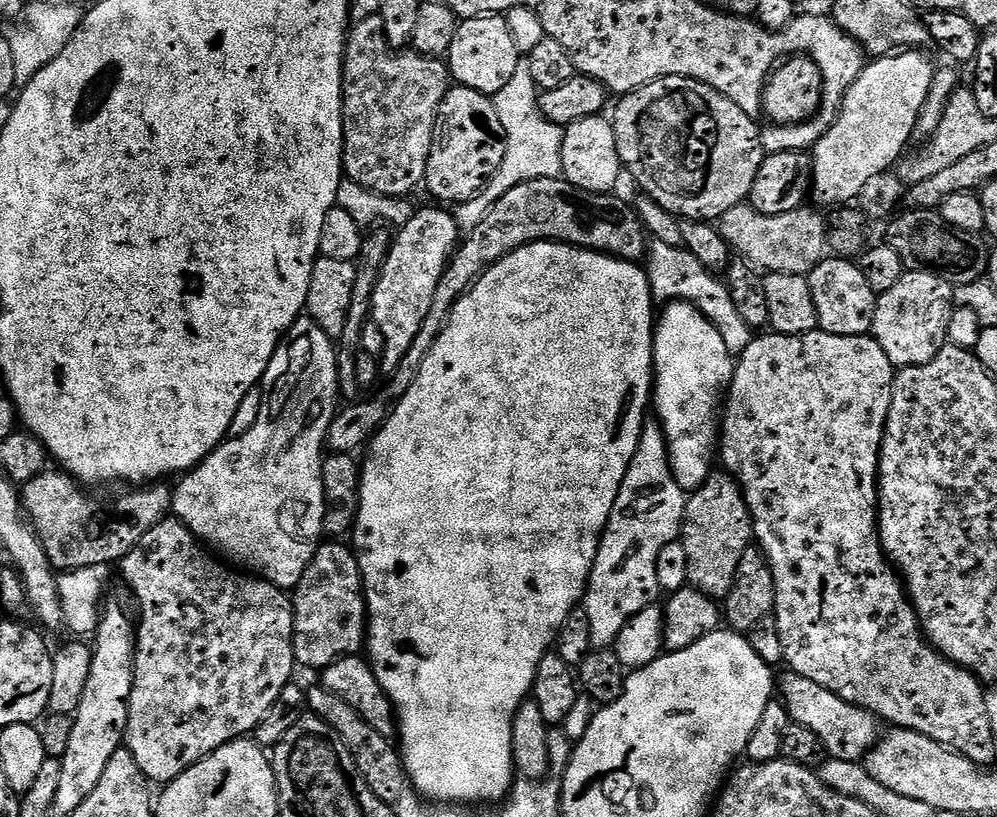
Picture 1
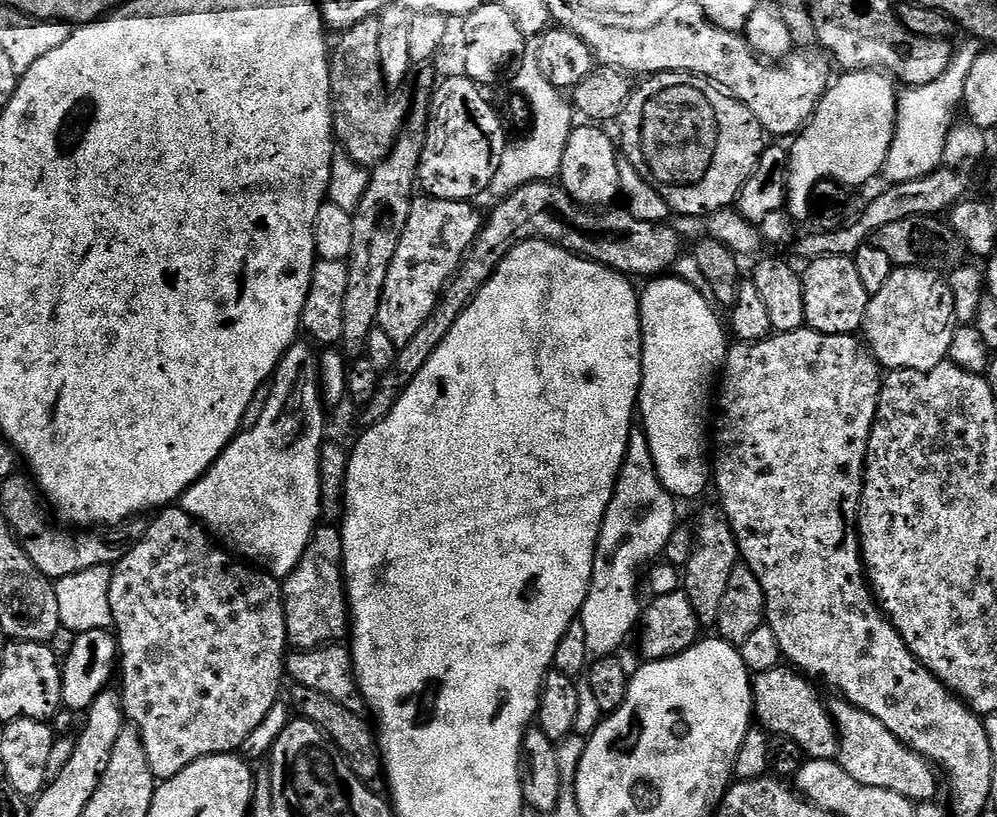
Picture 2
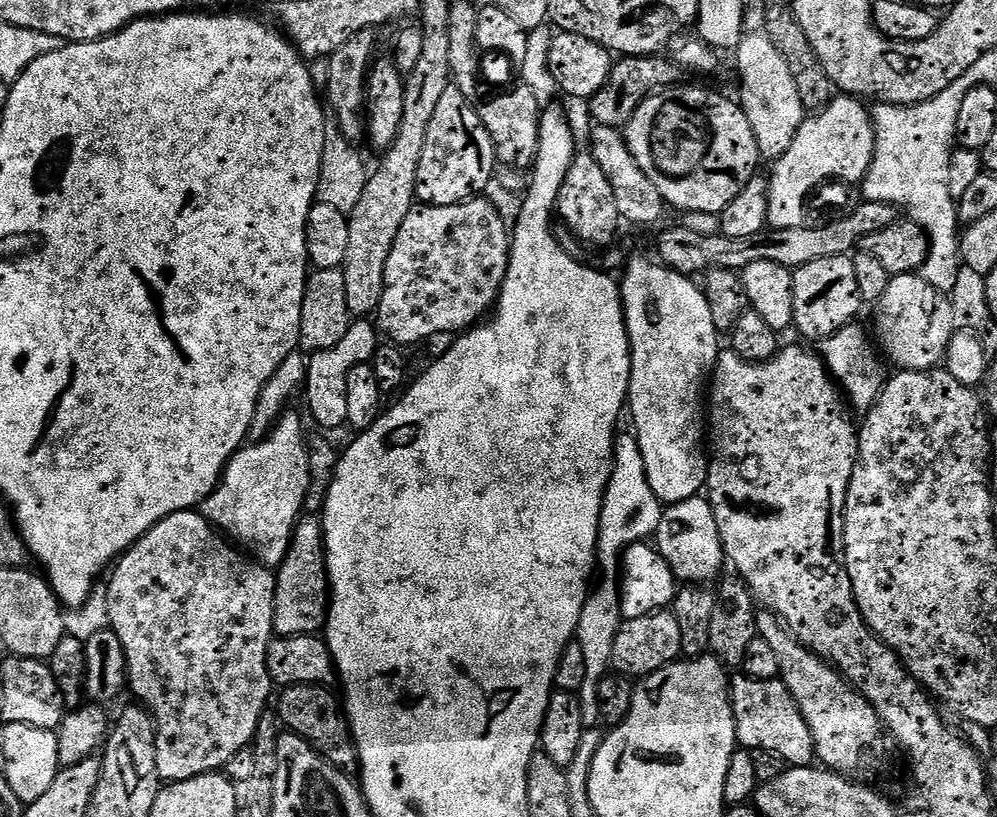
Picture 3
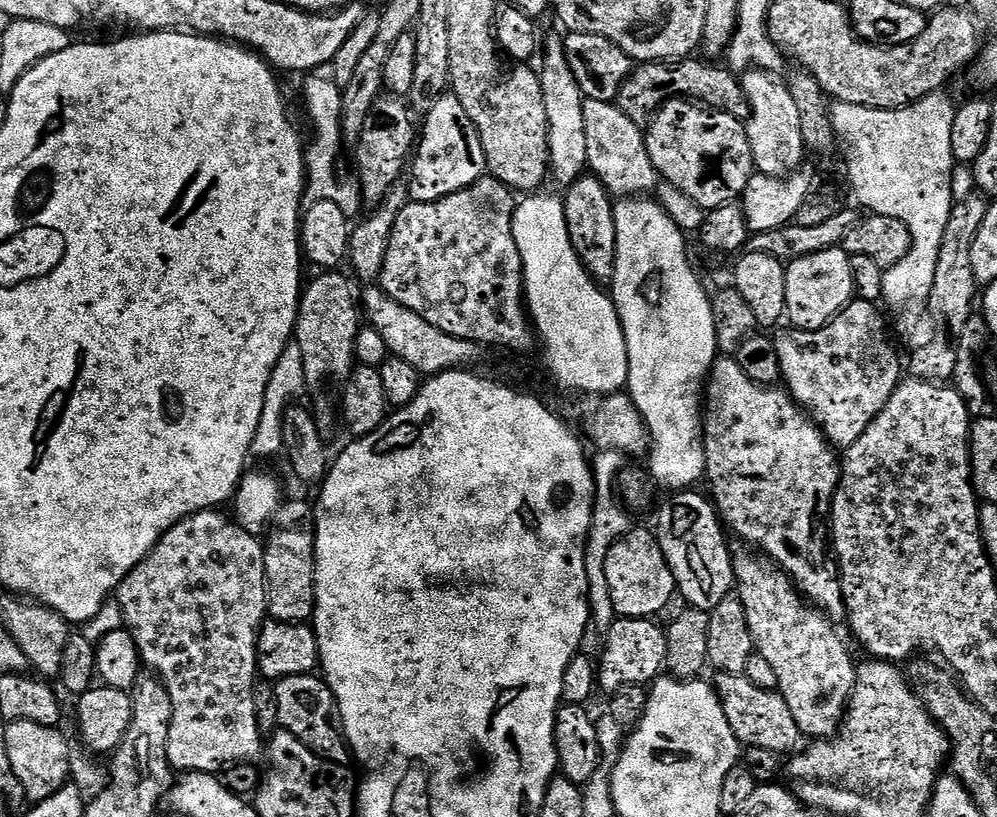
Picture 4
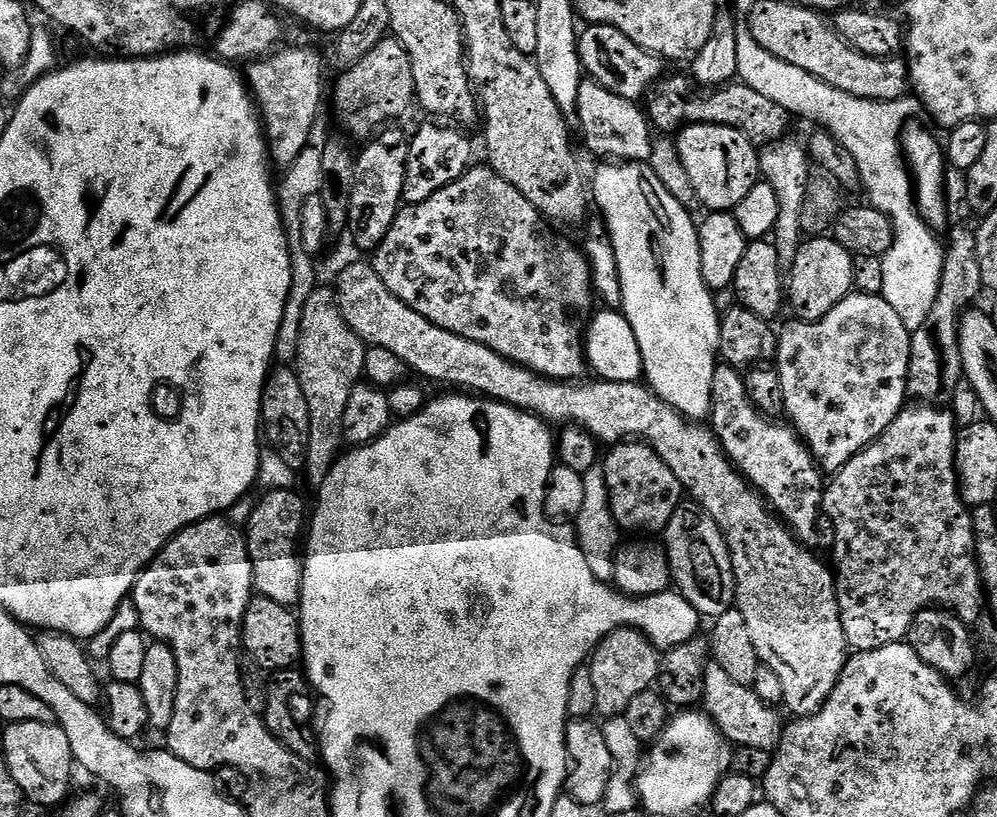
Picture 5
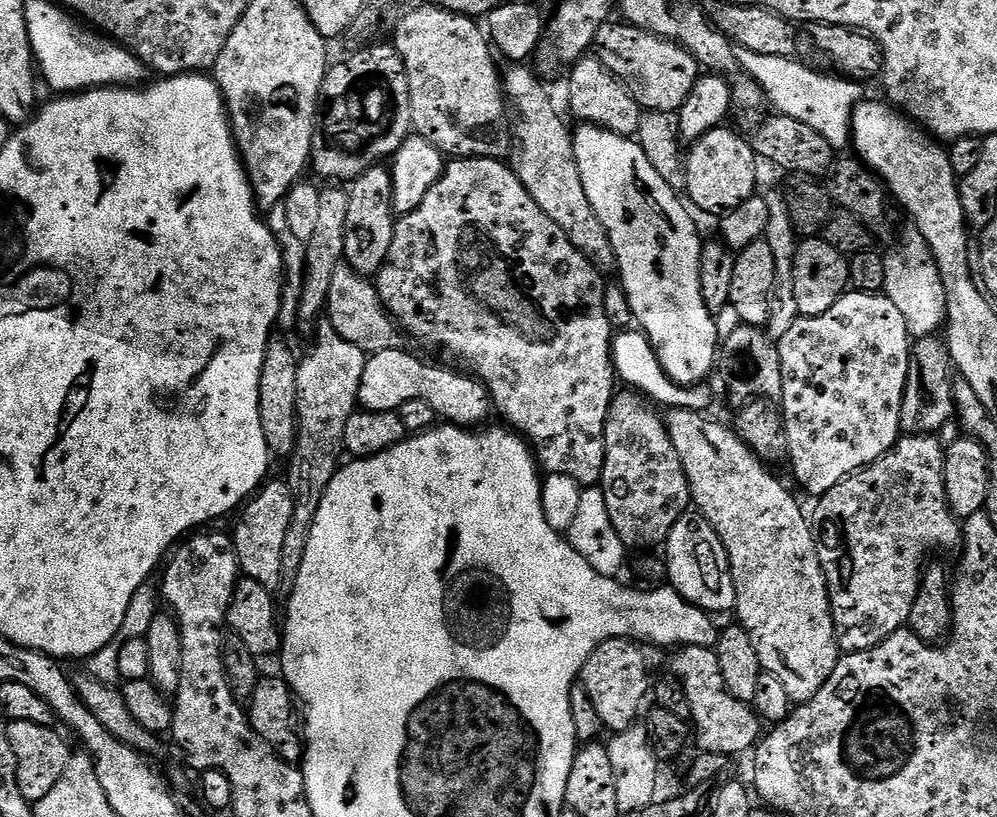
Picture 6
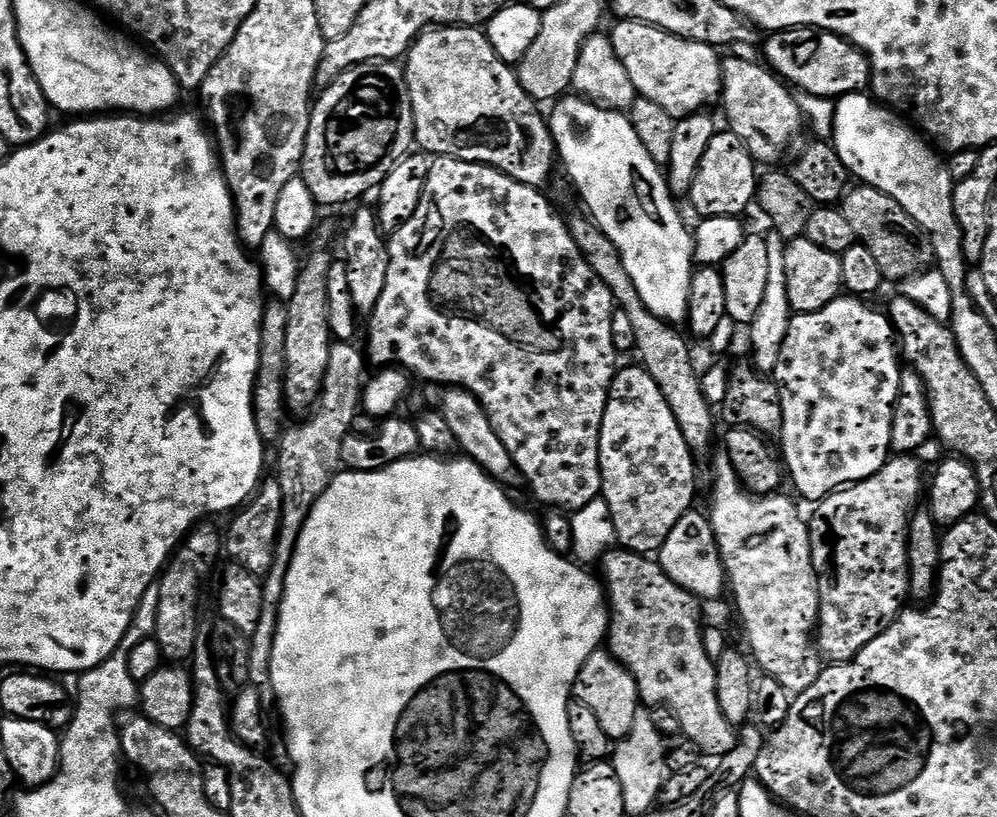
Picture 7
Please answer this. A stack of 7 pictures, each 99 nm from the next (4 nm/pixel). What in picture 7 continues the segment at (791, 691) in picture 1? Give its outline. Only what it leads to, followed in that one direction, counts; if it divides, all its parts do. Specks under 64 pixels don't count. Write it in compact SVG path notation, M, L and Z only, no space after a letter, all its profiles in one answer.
M613 547L599 561L598 568L604 571L602 584L606 589L606 603L610 613L606 648L613 658L626 665L630 674L634 674L641 701L648 706L672 708L680 723L683 739L688 739L685 741L701 753L704 751L713 758L730 753L735 748L737 729L726 722L722 706L718 706L716 666L704 645L704 628L700 624L701 601L670 579L664 573L659 559L643 552L629 552L627 548Z

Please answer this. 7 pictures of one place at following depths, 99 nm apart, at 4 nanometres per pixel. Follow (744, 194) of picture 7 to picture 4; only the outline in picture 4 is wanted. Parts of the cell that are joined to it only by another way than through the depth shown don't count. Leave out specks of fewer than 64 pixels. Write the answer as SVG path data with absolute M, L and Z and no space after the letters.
M685 99L666 102L646 125L644 141L650 162L654 162L656 167L657 177L666 183L673 183L705 210L739 201L754 175L747 127L738 118L717 108L705 108L703 104Z

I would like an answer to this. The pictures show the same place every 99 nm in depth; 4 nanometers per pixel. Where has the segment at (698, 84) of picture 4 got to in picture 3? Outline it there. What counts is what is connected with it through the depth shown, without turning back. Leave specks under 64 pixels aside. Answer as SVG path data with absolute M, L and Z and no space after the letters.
M667 55L655 56L626 56L617 59L610 70L610 78L590 97L592 116L595 123L603 128L623 129L628 120L642 106L646 97L653 92L661 92L663 88L674 88L681 83L682 69L675 59L667 60Z

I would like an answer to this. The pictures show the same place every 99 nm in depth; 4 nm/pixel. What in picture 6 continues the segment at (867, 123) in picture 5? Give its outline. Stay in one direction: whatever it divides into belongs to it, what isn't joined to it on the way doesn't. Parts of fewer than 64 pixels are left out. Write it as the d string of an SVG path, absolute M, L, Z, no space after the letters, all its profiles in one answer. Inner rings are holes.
M735 46L736 57L744 73L764 91L765 101L773 104L775 111L786 118L798 118L798 122L806 122L813 130L818 130L826 142L834 150L849 147L852 131L852 112L865 99L857 81L841 78L839 75L823 76L791 56L771 56L770 54L754 54L754 50L746 50L746 46ZM912 234L909 240L901 242L897 252L887 253L884 256L884 261L886 262L886 286L883 295L888 296L890 302L894 302L894 306L898 306L898 310L902 310L902 318L906 318L909 337L937 335L945 327L948 319L946 290L942 286L942 278L938 274L938 266L934 262L931 250L928 249L928 243L920 235Z

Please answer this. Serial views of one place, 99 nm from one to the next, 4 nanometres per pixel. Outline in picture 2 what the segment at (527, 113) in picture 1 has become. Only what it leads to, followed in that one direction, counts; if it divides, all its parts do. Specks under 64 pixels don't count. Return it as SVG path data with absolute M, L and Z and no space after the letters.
M532 38L524 45L524 59L520 61L510 83L516 92L528 103L532 111L532 129L528 136L507 145L504 157L498 166L498 174L494 174L494 182L490 189L496 198L509 196L511 192L537 182L552 182L559 177L562 166L562 154L566 150L566 142L574 127L574 109L561 89L550 86L546 82L546 74L542 74L542 66L538 66L539 39Z

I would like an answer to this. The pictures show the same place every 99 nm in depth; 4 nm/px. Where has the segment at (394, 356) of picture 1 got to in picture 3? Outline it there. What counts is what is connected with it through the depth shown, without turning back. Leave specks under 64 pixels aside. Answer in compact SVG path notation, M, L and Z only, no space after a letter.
M473 198L464 200L461 204L451 204L450 206L434 206L433 204L417 203L406 216L406 220L403 222L400 231L398 231L398 236L394 240L393 249L390 250L390 256L386 261L384 289L382 290L380 306L374 313L374 320L378 325L379 331L383 333L391 343L397 346L409 346L408 344L420 344L423 340L430 339L431 336L440 336L443 332L460 334L481 323L481 321L495 309L496 300L500 296L504 279L508 273L510 228L509 225L504 225L504 220L500 217L499 210L496 209L490 201L484 199L488 198Z

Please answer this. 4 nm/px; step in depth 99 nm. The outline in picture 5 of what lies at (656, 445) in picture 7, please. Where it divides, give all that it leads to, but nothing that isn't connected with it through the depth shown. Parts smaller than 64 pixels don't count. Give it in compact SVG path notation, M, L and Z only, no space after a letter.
M621 442L611 445L607 452L602 467L617 529L663 533L682 504L682 489L678 478L674 478L674 470L670 470L670 466L666 466L666 462L662 462L646 442Z

